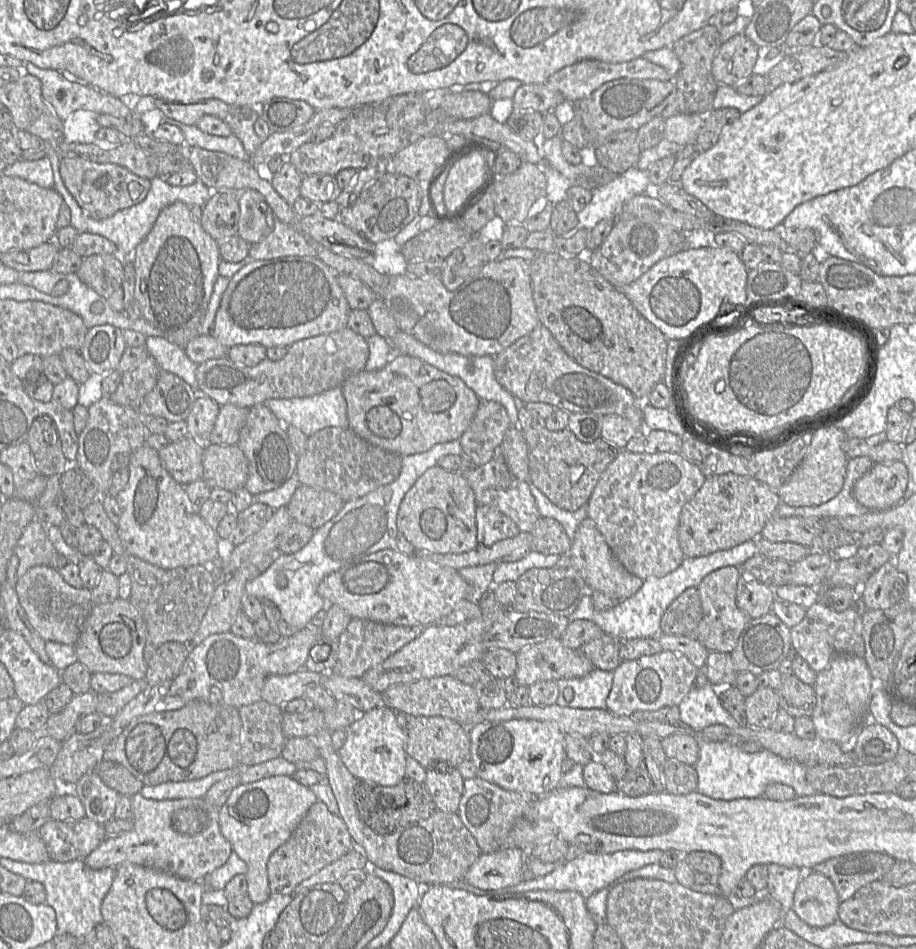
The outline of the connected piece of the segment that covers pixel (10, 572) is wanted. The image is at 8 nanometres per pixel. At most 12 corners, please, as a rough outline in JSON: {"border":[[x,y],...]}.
{"border":[[35,519],[24,529],[7,564],[15,587],[32,567],[59,569],[67,558]]}

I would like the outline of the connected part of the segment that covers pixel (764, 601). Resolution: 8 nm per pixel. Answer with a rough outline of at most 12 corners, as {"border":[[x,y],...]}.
{"border":[[742,575],[736,604],[751,619],[771,613],[774,589]]}

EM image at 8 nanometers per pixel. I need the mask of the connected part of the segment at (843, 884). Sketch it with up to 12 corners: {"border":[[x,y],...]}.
{"border":[[863,851],[808,871],[829,878],[842,903],[882,880],[896,859]]}

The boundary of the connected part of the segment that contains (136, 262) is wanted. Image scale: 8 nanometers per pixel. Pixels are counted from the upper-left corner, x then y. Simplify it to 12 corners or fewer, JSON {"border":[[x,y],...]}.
{"border":[[176,201],[132,253],[134,299],[185,348],[219,276],[219,243]]}

